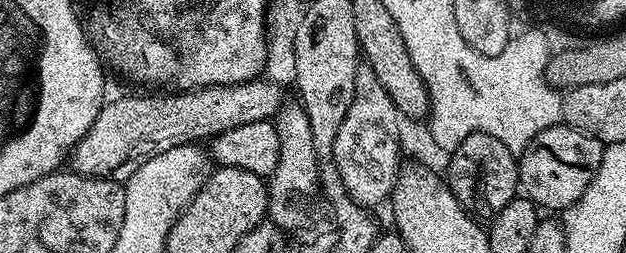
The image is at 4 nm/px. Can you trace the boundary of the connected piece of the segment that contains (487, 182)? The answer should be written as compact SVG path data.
M473 132L469 136L465 136L465 140L461 140L461 144L456 150L450 151L448 158L451 159L447 162L445 181L457 196L459 203L463 205L468 214L476 219L494 218L497 212L501 212L501 208L505 208L505 204L512 202L520 193L519 164L516 155L511 154L509 148L505 148L505 144L501 144L501 140L497 140L497 136L489 136L485 132Z

